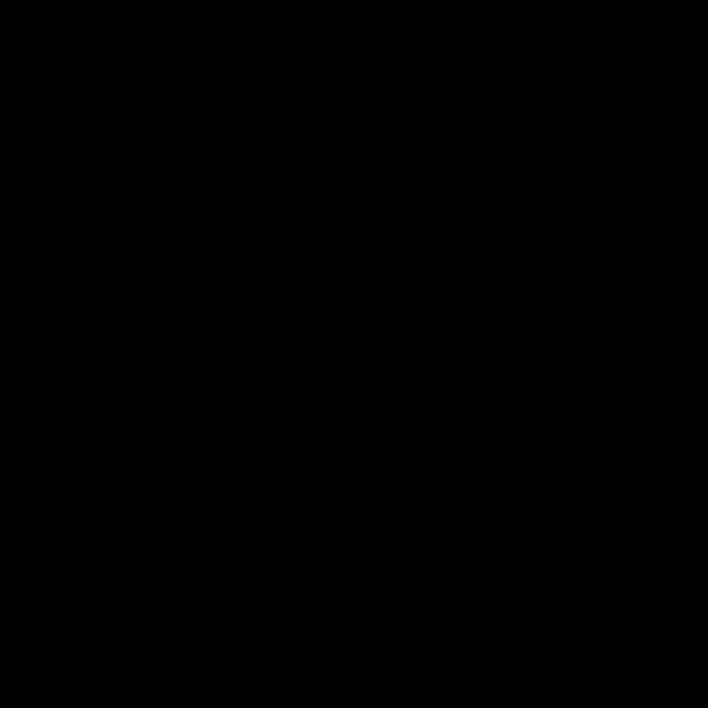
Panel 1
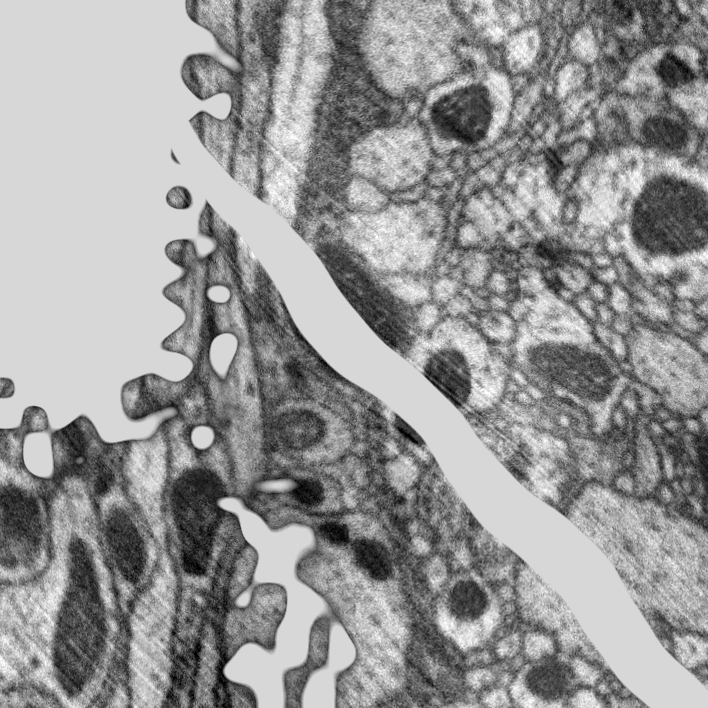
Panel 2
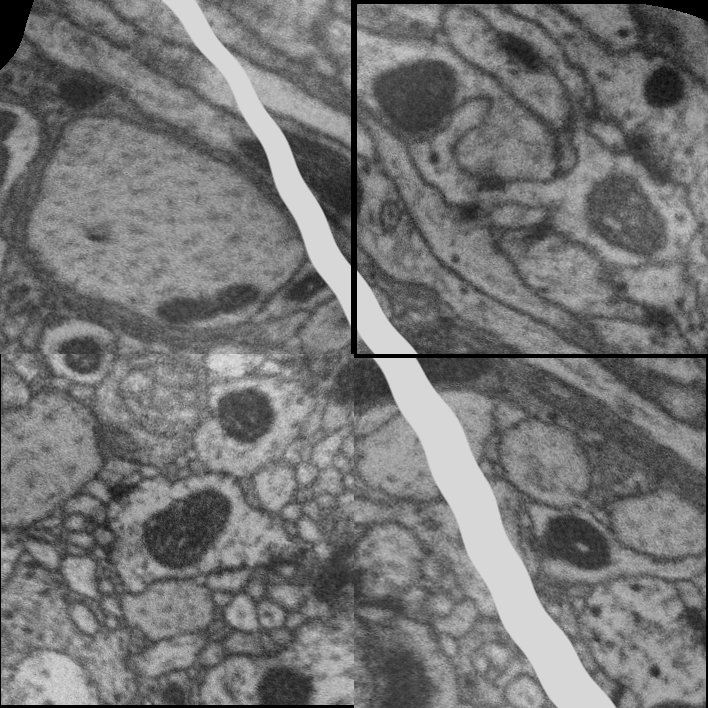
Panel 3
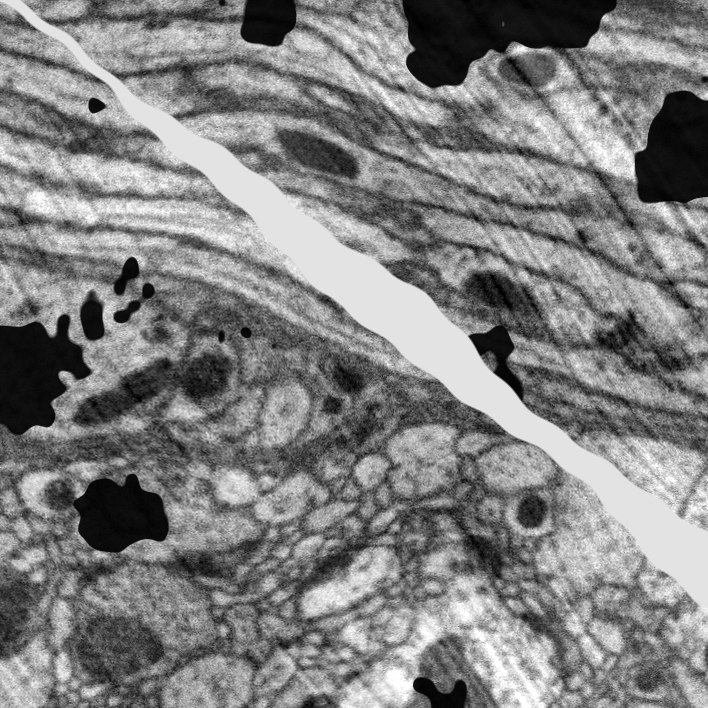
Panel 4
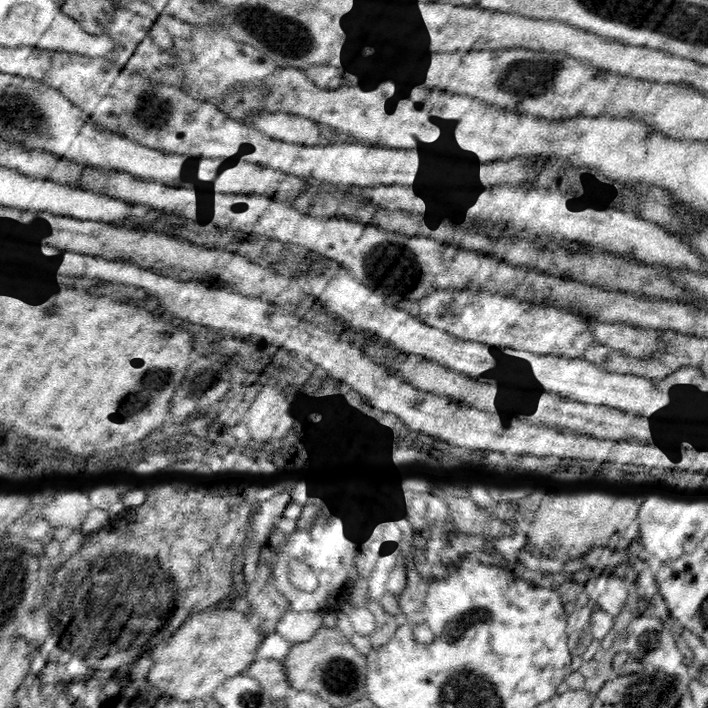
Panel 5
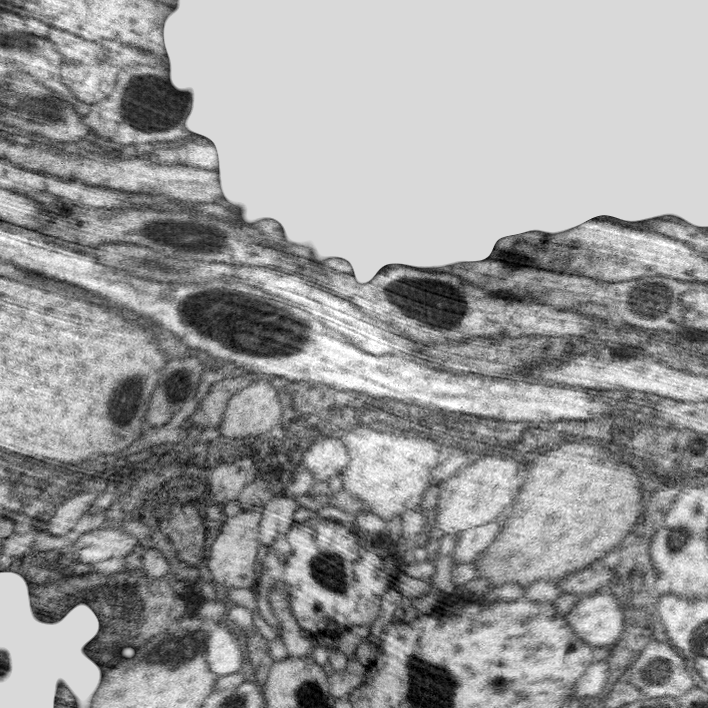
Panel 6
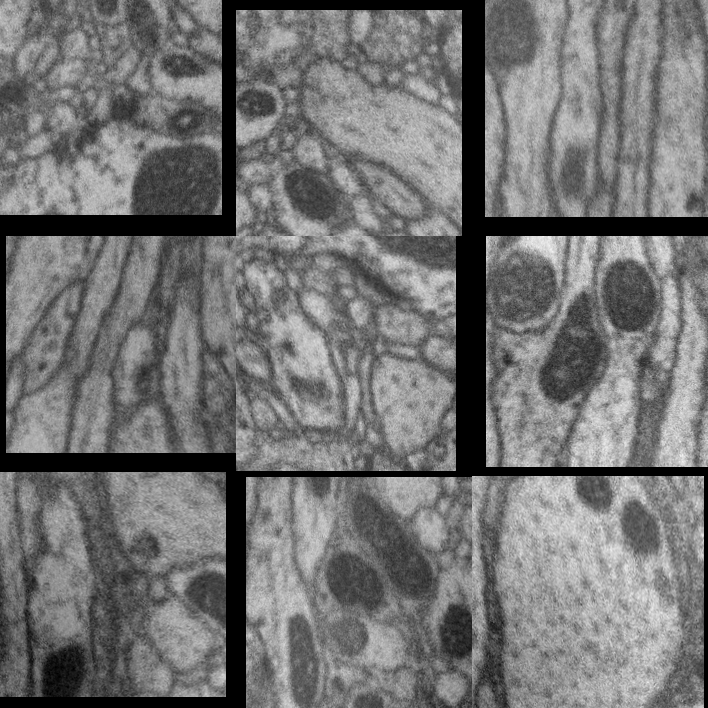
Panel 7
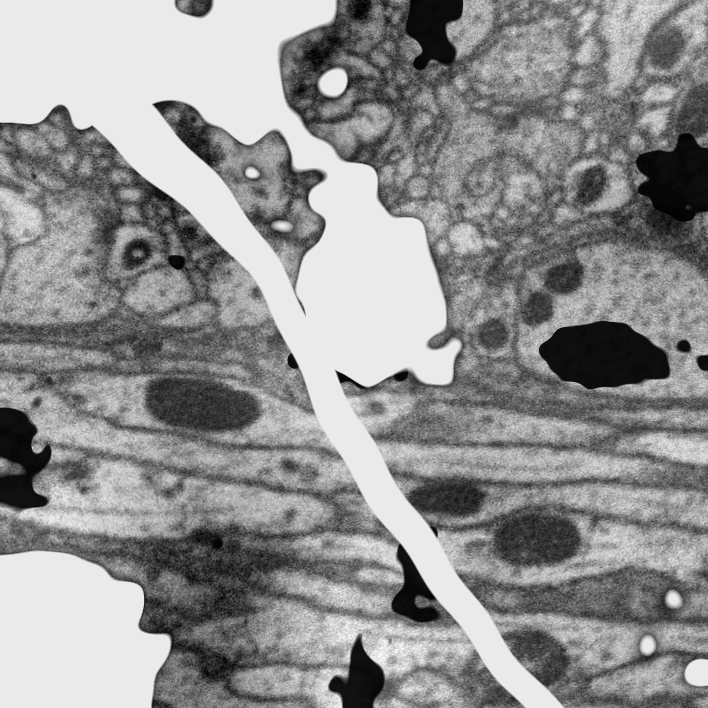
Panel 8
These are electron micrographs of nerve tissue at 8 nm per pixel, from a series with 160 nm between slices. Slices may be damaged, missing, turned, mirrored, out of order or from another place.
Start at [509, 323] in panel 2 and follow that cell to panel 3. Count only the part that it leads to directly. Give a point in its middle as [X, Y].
[273, 485]

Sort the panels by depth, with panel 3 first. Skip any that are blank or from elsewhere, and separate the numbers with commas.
3, 2, 7, 8, 4, 5, 6

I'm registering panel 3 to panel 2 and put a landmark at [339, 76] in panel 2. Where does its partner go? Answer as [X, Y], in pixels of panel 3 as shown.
[634, 476]

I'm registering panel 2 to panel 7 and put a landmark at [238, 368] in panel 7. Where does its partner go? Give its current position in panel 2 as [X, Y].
[492, 342]

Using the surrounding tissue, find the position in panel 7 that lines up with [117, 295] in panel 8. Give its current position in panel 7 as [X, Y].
[187, 599]

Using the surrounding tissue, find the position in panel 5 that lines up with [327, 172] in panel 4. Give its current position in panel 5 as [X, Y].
[321, 220]

